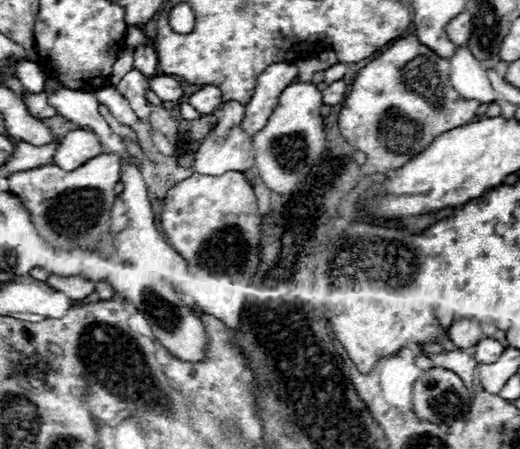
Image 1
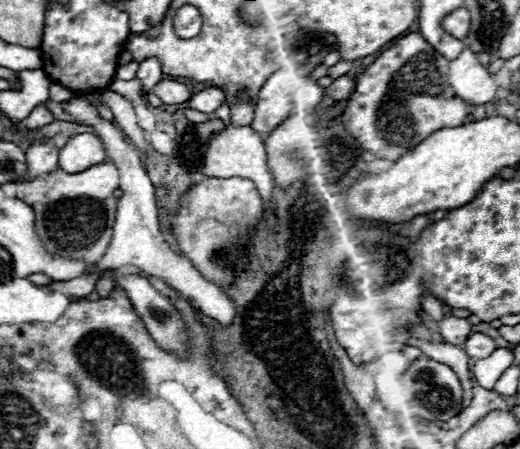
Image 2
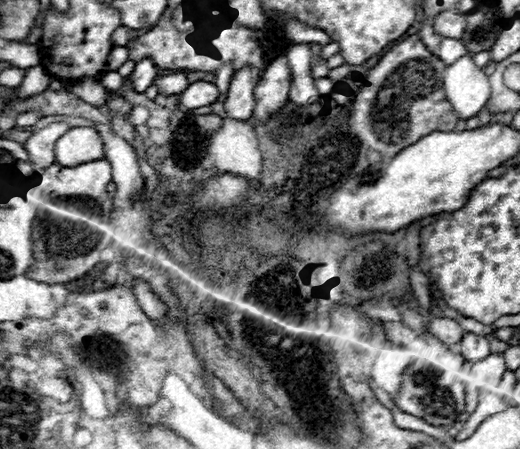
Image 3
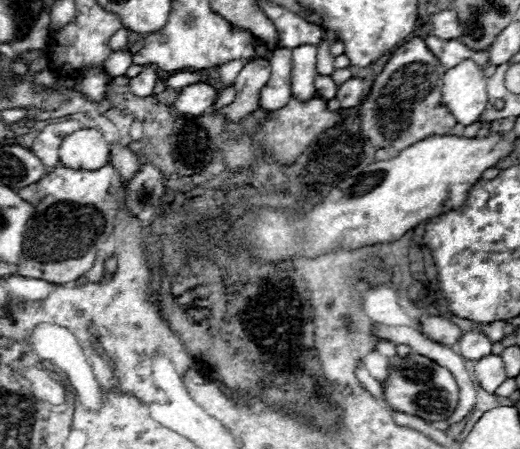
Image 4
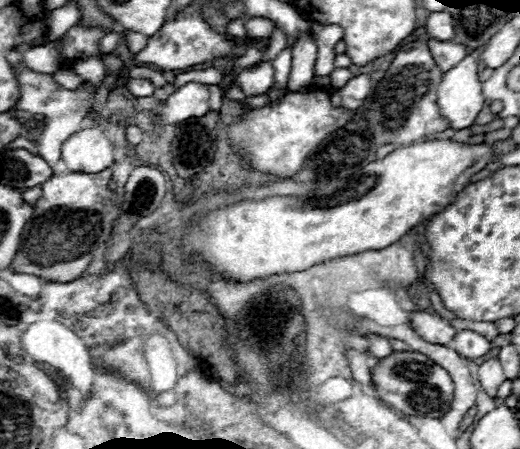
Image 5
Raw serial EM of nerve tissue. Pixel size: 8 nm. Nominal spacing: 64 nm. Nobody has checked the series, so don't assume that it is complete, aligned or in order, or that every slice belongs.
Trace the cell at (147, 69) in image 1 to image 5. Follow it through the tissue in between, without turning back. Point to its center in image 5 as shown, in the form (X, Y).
(141, 89)

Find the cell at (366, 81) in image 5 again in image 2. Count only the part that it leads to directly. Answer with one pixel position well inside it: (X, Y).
(342, 88)

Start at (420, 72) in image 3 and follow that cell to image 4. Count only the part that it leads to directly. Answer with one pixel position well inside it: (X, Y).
(405, 106)

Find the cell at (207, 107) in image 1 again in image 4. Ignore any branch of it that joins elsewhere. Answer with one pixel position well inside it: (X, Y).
(193, 101)

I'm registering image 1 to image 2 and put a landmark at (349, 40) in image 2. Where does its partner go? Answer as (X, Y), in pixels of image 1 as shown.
(347, 43)

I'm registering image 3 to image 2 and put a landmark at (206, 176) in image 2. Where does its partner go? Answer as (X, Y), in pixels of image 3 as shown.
(202, 171)

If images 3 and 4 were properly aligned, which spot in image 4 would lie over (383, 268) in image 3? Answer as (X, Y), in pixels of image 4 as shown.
(386, 269)

